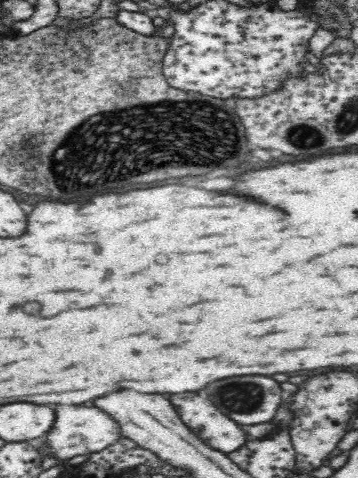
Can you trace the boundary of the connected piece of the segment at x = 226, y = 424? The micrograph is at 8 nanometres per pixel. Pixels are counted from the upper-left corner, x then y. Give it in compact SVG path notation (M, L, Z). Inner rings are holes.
M204 390L178 394L174 396L174 404L178 404L178 414L182 416L184 424L190 426L192 432L214 450L228 456L248 444L250 436L246 428L218 412Z

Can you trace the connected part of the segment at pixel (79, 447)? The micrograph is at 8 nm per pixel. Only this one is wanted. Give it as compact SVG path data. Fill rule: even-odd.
M62 406L54 408L58 412L54 428L50 430L50 436L46 436L44 446L40 448L42 458L54 456L58 462L68 462L74 456L90 454L90 452L102 452L110 444L120 440L120 426L100 408L94 406Z

